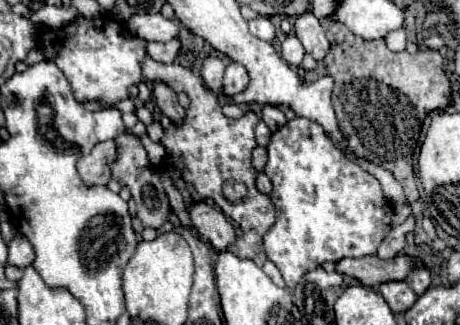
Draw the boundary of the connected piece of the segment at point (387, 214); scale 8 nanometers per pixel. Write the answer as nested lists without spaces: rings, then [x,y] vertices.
[[[293,118],[273,132],[267,152],[269,162],[265,166],[265,174],[273,182],[271,200],[277,210],[277,222],[265,234],[263,244],[267,258],[281,270],[287,288],[295,288],[305,272],[315,270],[329,260],[337,262],[347,256],[361,258],[377,252],[391,228],[391,206],[387,206],[379,180],[355,162],[347,160],[325,134],[323,126],[309,118]]]

